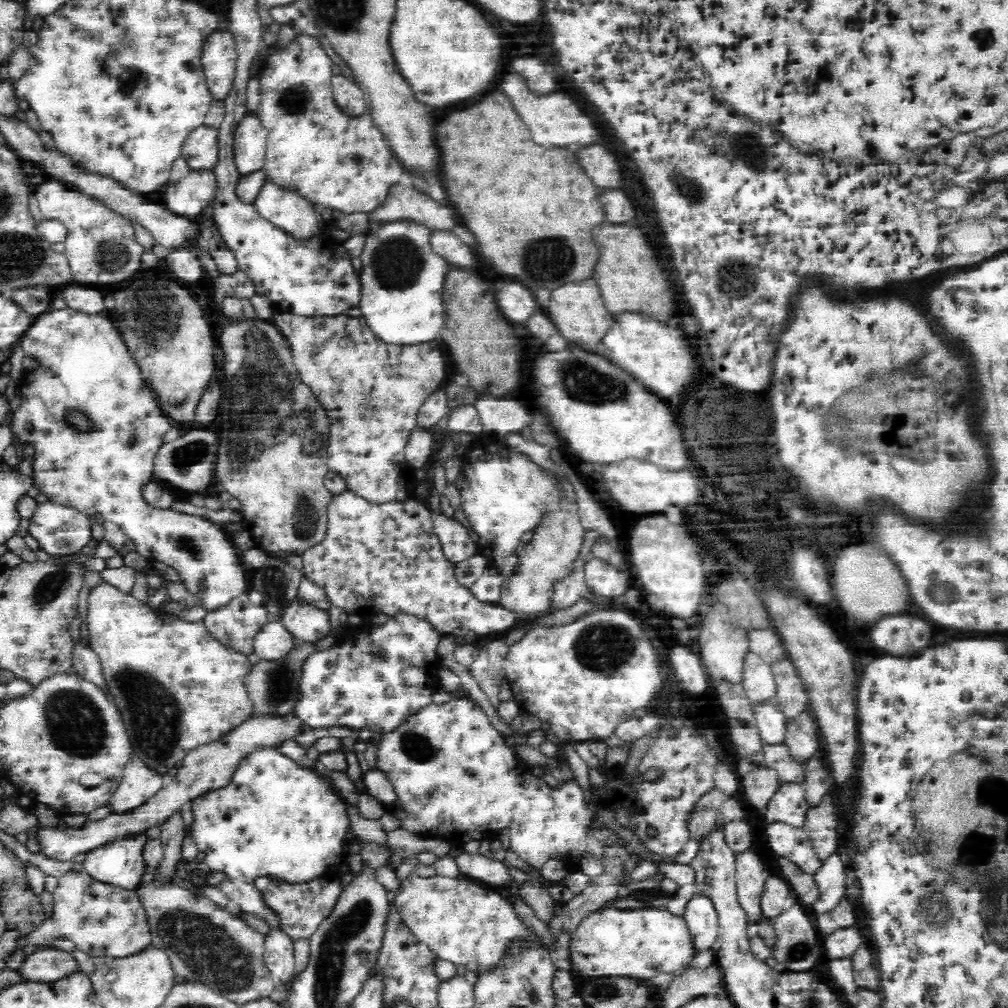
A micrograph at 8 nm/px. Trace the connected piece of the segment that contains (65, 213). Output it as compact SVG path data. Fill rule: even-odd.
M47 177L33 187L44 219L56 219L67 230L64 258L68 259L72 278L78 284L120 284L140 270L141 256L145 252L134 236L134 222L116 214L102 201L76 191L73 187Z

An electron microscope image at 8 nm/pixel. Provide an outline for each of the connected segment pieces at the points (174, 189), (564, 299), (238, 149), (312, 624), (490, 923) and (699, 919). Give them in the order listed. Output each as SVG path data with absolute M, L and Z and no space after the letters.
M191 170L184 178L168 184L162 204L178 216L198 216L206 206L212 205L216 192L213 170Z
M584 280L578 284L566 284L562 288L556 288L552 292L550 306L546 313L556 325L562 338L574 342L576 346L580 346L586 352L594 352L610 326L614 324L614 316L608 314L608 310L604 308L596 280Z
M247 113L234 136L234 158L241 176L263 170L267 147L267 130L254 113Z
M298 598L282 607L279 621L298 642L307 641L314 644L322 640L331 627L327 610L303 603Z
M410 875L407 878L404 878L402 882L400 882L399 890L395 891L395 893L396 895L393 904L395 904L396 908L399 909L400 914L402 915L402 920L404 921L404 923L408 925L408 928L410 928L412 934L416 936L416 939L422 941L423 943L426 943L428 947L430 947L432 951L436 953L436 956L439 959L449 960L460 970L470 970L472 974L479 975L484 969L491 967L500 958L504 948L506 948L508 944L511 943L512 939L526 939L528 940L528 943L530 941L534 941L534 943L541 944L541 942L539 942L539 938L537 938L535 934L531 934L531 932L527 930L527 928L520 922L520 920L518 920L518 917L514 912L510 900L502 897L494 888L488 888L487 886L478 884L477 882L470 880L469 878L465 878L461 876L456 878L450 878L441 875L434 875L432 877L426 878L426 877L420 877L418 875L417 876Z
M698 890L698 893L694 893L686 903L683 917L692 933L696 954L715 949L718 943L719 924L712 899Z

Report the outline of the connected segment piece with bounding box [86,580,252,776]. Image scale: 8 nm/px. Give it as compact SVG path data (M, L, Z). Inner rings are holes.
M100 580L94 588L90 588L90 594L88 594L86 624L91 648L98 654L106 688L116 703L116 706L119 708L121 717L126 724L132 750L148 767L155 769L162 776L166 776L168 769L174 767L176 763L180 762L191 750L194 750L200 745L210 744L211 742L220 740L222 736L227 735L228 732L234 730L237 726L240 726L240 724L250 718L249 714L252 705L243 687L243 678L252 665L250 661L248 661L247 656L243 653L235 652L220 644L219 641L212 639L212 636L208 634L201 620L188 622L164 611L157 611L148 606L148 604L137 600L132 593L126 594L112 586L112 584Z

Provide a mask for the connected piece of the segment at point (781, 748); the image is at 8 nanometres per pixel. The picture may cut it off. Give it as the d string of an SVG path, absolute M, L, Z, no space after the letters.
M763 743L762 748L765 766L776 770L780 781L803 785L805 780L805 765L794 760L785 743L776 744L776 746Z

